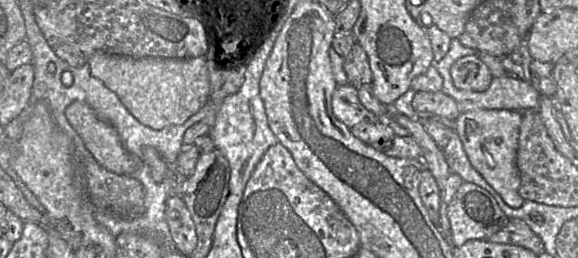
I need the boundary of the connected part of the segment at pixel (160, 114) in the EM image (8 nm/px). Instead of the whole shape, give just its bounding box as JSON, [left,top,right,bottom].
[88,52,210,130]

